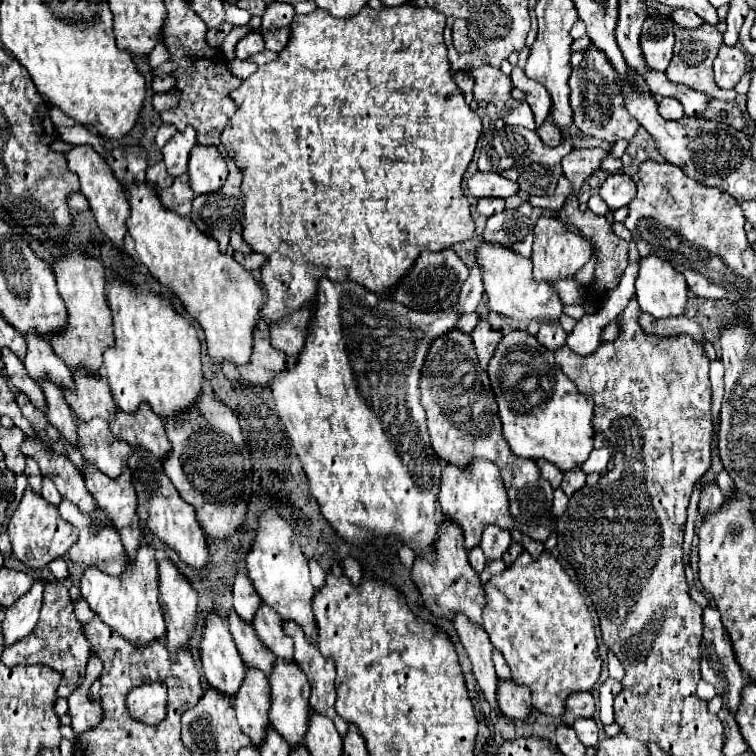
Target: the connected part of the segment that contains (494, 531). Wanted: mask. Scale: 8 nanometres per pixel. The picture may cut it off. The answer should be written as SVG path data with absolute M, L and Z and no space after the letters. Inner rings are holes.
M488 525L482 533L482 551L486 555L488 561L494 561L494 559L502 559L504 551L510 547L510 531L506 529L500 529L496 525Z

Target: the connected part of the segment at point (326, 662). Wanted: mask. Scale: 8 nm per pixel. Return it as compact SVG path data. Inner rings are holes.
M294 621L282 623L284 633L294 639L294 659L302 665L310 683L310 707L326 717L330 717L340 735L348 731L348 721L342 719L334 709L334 661L324 657L316 643L310 643Z

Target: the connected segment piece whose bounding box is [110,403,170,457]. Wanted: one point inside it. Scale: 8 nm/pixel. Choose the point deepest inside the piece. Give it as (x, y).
(143, 427)

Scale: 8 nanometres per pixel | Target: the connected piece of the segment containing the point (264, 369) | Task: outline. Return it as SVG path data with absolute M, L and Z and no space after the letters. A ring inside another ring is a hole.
M258 319L252 335L254 335L254 343L252 343L250 361L244 365L222 363L222 373L230 381L240 379L248 385L268 385L268 381L272 379L272 373L284 369L286 353L270 345L268 323L264 319Z

